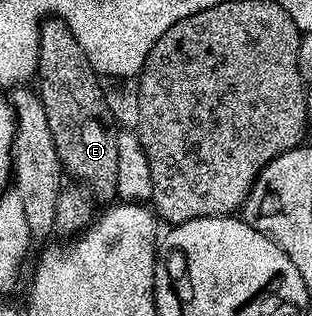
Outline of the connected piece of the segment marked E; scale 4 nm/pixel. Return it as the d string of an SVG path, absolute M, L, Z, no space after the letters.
M57 16L47 18L40 26L40 50L34 81L40 84L38 94L45 107L63 172L73 182L86 186L97 202L115 202L118 179L116 117L104 98L101 74L94 71L86 51L78 47L74 31L70 31L70 27L66 27L66 23Z

